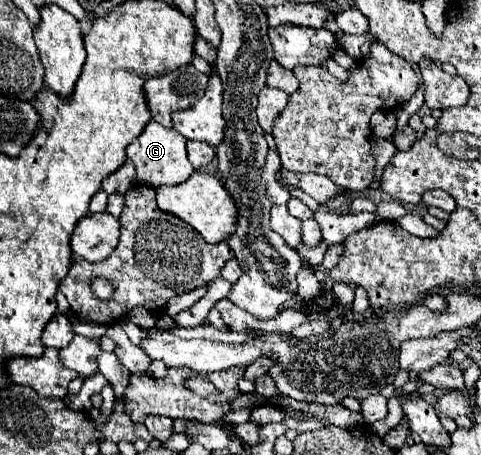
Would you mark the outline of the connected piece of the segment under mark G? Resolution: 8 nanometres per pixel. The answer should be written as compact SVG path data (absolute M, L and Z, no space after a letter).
M151 120L145 126L145 130L141 132L141 136L133 144L129 144L129 148L127 148L127 158L137 168L137 180L145 186L151 186L151 188L185 182L195 170L187 160L185 142L187 140L179 132L175 132L173 128L165 128L165 126Z

